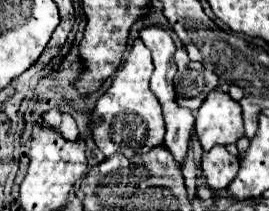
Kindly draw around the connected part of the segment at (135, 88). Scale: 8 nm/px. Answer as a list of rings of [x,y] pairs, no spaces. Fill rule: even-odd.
[[[134,39],[130,55],[126,57],[120,71],[116,71],[116,77],[112,79],[108,91],[98,99],[94,109],[94,117],[96,117],[94,121],[96,127],[92,129],[94,141],[106,157],[110,157],[112,153],[134,157],[164,143],[164,117],[162,117],[160,101],[156,101],[156,95],[148,87],[152,69],[154,65],[148,47],[140,39]]]

